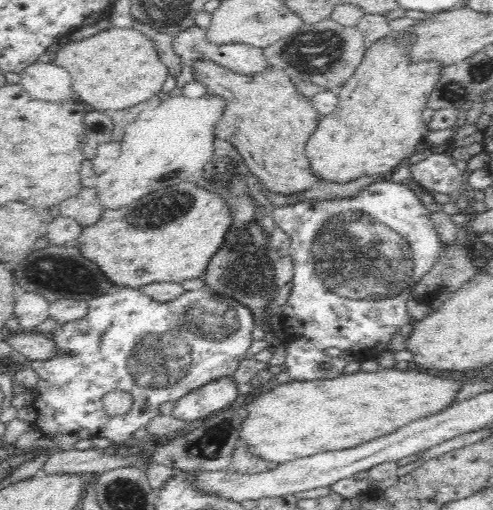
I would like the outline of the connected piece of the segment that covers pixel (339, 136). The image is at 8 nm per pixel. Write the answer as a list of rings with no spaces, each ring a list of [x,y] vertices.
[[[393,33],[366,48],[360,65],[338,91],[339,102],[336,109],[321,116],[305,149],[312,172],[322,182],[348,183],[368,175],[386,178],[401,161],[412,156],[416,152],[416,146],[426,138],[429,125],[422,118],[422,111],[427,106],[430,93],[436,87],[438,79],[442,77],[442,68],[445,65],[438,60],[412,60],[412,43],[412,36]]]

